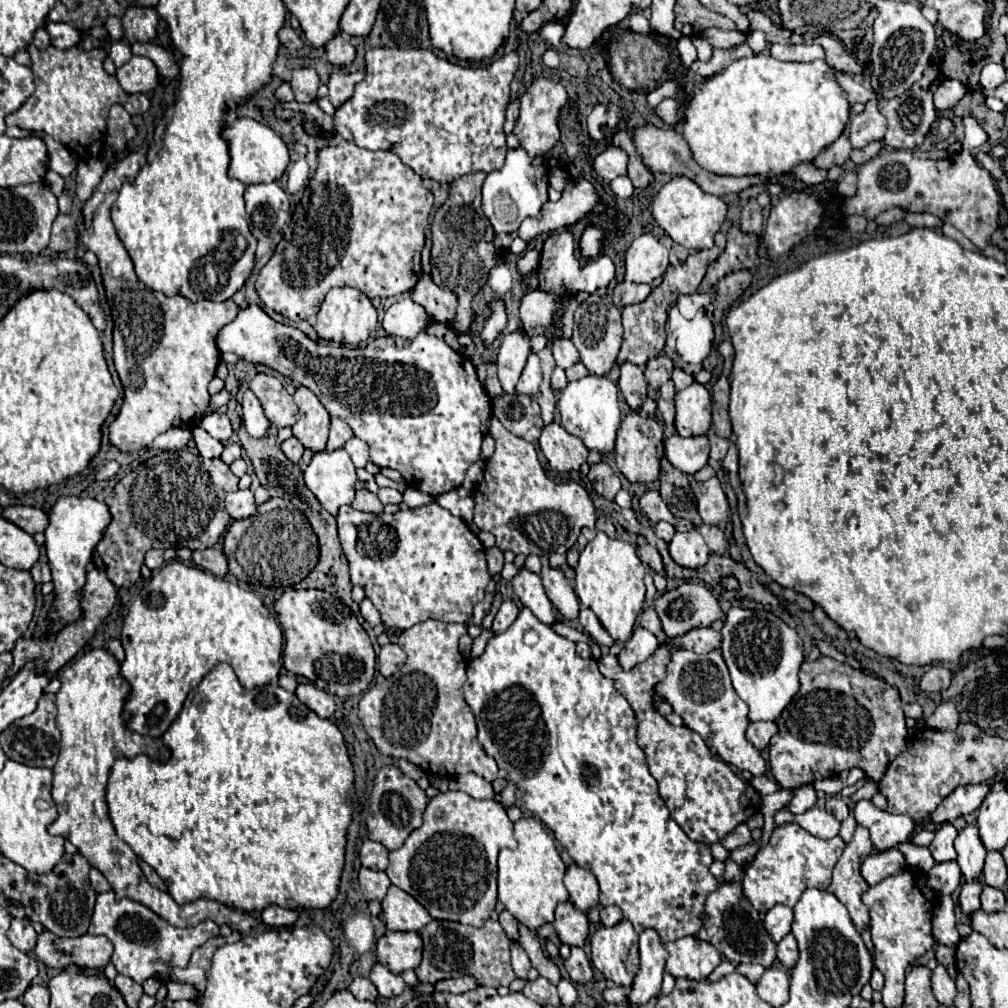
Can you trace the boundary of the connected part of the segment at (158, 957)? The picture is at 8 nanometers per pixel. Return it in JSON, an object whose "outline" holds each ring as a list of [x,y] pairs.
{"outline":[[[112,890],[98,894],[88,932],[104,934],[110,938],[110,942],[114,944],[112,964],[116,966],[118,974],[128,976],[138,984],[142,984],[148,978],[158,978],[166,982],[170,978],[172,968],[186,968],[196,948],[200,948],[210,938],[220,936],[220,928],[212,920],[204,920],[192,928],[176,928],[140,902],[128,898],[116,900]]]}

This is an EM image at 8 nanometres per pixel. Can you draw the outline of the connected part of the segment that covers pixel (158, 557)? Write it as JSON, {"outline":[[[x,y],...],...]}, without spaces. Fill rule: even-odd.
{"outline":[[[148,550],[146,552],[146,566],[150,570],[154,570],[154,568],[158,568],[162,564],[164,564],[164,550]]]}

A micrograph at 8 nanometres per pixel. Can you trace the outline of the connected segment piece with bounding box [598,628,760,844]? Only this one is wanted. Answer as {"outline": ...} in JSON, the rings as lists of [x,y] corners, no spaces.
{"outline":[[[692,628],[684,636],[668,638],[646,662],[632,670],[624,670],[618,664],[618,656],[606,654],[598,660],[600,672],[614,682],[614,688],[628,700],[638,722],[638,746],[644,750],[650,774],[656,778],[660,796],[666,802],[672,820],[686,832],[694,842],[714,844],[732,832],[738,824],[746,822],[760,810],[760,794],[748,782],[742,782],[724,760],[712,758],[704,740],[688,726],[672,726],[666,716],[654,706],[656,684],[664,680],[668,660],[674,650],[692,650],[696,654],[706,654],[720,648],[720,632],[712,628]]]}

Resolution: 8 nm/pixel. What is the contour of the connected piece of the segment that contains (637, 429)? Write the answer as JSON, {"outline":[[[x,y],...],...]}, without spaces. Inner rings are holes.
{"outline":[[[630,412],[624,416],[618,438],[616,438],[616,466],[626,476],[628,482],[652,482],[660,474],[660,458],[664,456],[664,444],[662,444],[664,428],[654,418],[642,418],[638,412]]]}

